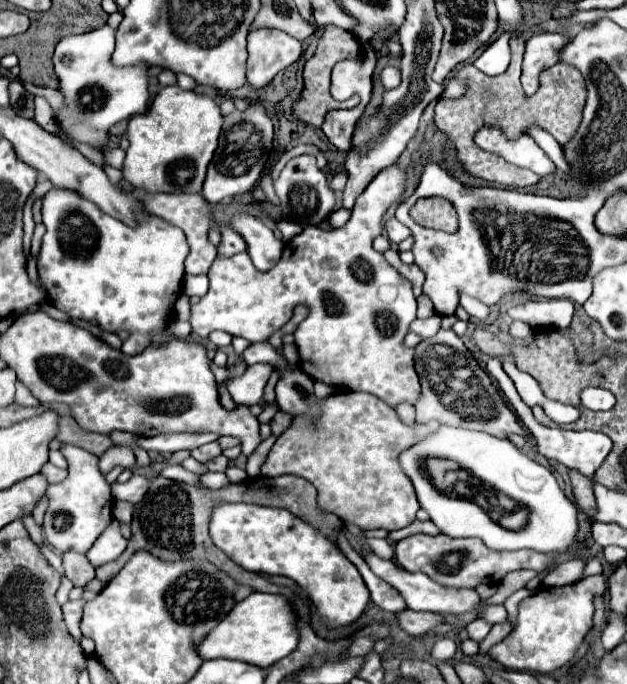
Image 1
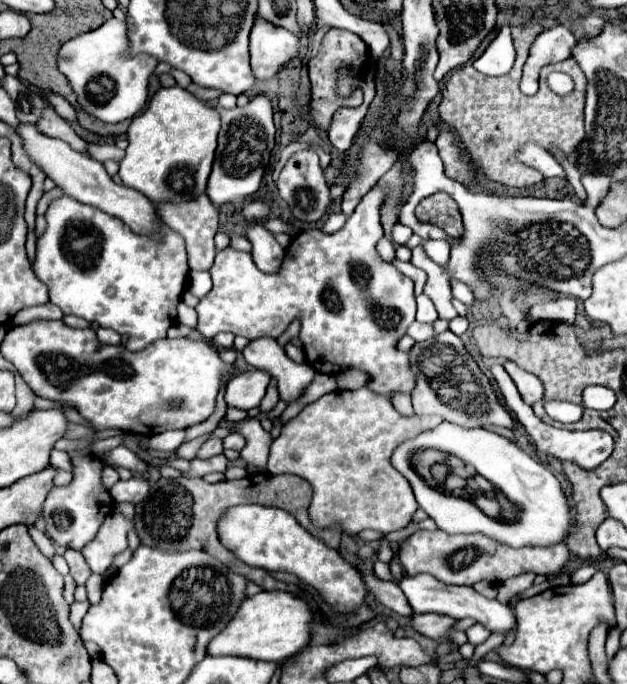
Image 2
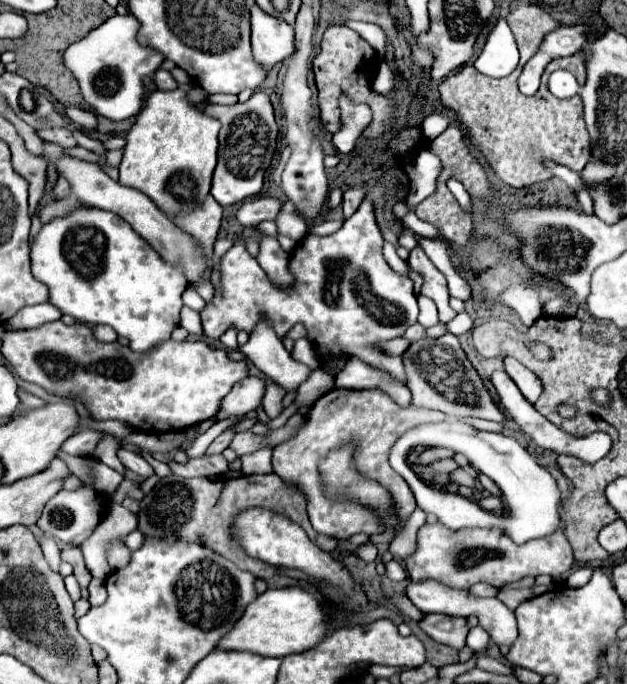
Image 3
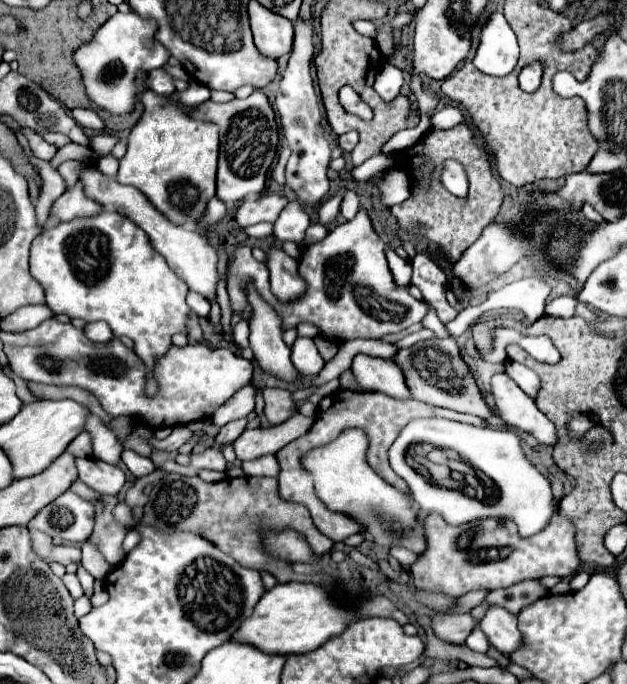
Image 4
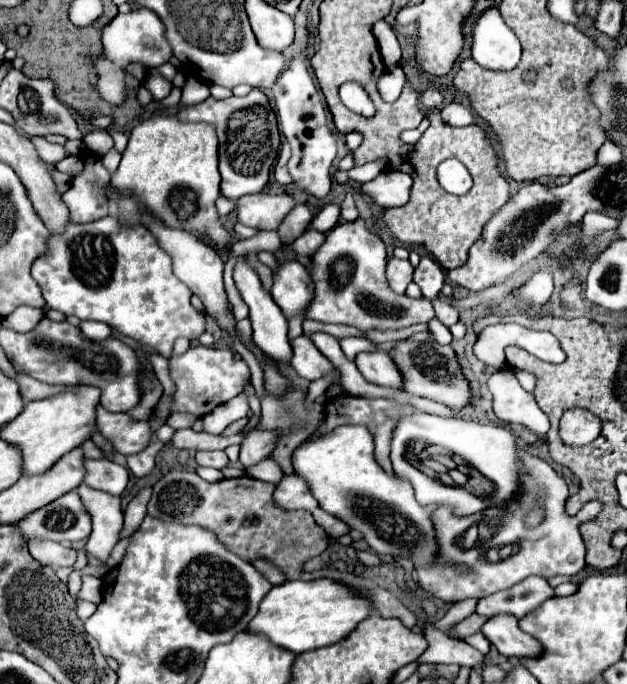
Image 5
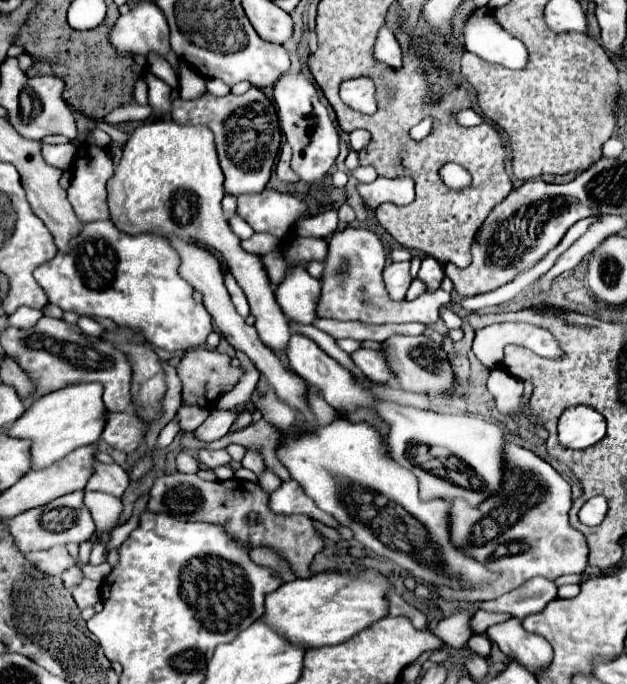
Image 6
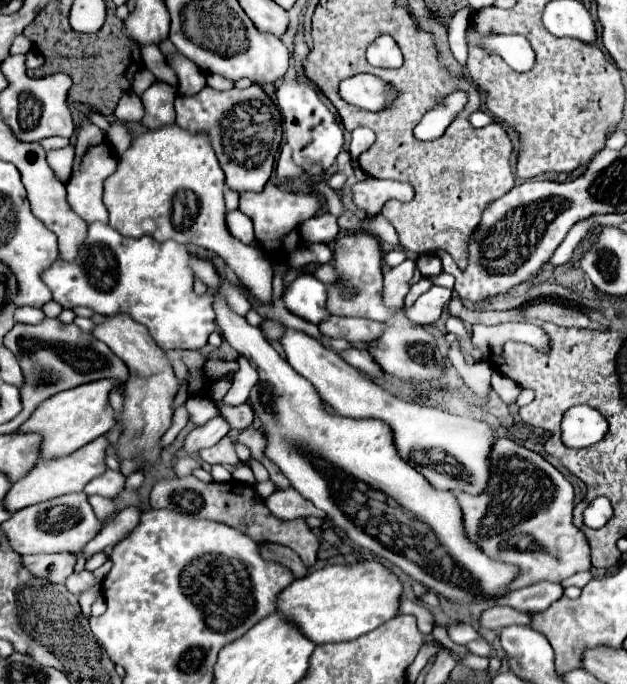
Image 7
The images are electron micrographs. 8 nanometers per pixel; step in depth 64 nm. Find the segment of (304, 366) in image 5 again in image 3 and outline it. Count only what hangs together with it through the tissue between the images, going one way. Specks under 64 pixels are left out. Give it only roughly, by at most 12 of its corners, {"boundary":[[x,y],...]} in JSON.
{"boundary":[[306,338],[294,342],[292,358],[318,368],[312,344]]}

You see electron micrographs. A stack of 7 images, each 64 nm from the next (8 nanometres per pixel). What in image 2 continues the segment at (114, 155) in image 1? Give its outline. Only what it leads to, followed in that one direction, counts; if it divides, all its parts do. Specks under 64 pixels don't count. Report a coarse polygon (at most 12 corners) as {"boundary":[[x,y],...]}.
{"boundary":[[88,144],[92,158],[120,162],[124,150],[108,144]]}

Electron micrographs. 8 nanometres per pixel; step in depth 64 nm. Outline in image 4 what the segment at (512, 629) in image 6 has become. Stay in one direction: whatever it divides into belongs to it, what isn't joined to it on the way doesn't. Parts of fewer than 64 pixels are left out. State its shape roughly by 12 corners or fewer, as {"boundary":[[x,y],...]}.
{"boundary":[[490,606],[480,628],[504,656],[522,642],[516,616]]}

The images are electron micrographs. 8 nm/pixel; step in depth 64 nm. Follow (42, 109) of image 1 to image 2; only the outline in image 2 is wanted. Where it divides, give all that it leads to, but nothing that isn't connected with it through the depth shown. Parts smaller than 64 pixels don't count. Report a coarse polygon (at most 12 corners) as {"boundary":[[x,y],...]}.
{"boundary":[[46,104],[38,128],[88,154],[86,140]]}

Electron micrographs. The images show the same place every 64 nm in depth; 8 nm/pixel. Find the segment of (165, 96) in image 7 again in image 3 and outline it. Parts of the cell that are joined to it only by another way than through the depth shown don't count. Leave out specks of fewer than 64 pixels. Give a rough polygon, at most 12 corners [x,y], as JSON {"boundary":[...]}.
{"boundary":[[166,70],[154,74],[154,82],[160,90],[178,88],[176,80]]}

